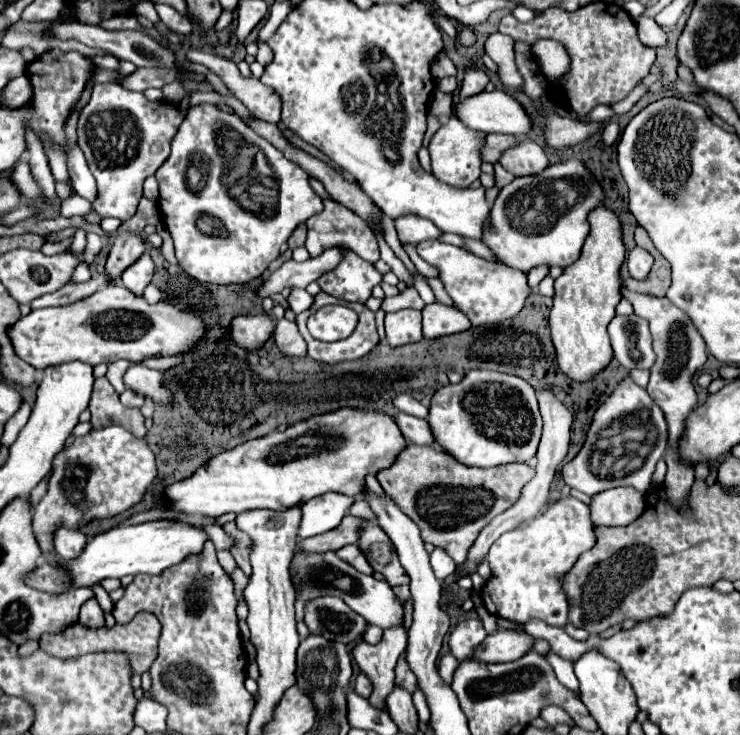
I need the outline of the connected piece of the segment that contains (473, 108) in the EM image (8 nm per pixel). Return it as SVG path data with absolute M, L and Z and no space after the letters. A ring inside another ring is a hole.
M482 91L458 101L454 115L474 131L528 135L530 119L522 105L504 91Z

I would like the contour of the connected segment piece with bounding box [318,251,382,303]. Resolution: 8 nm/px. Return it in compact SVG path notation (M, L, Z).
M346 251L342 263L324 273L318 279L318 285L322 291L344 299L344 301L358 301L366 303L366 299L372 295L372 287L382 281L382 275L374 269L372 263L356 257L356 253Z

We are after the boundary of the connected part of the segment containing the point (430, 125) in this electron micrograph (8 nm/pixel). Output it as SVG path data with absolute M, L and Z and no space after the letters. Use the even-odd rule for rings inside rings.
M428 114L428 116L427 116L427 131L424 135L424 139L423 139L423 143L422 143L422 145L424 147L428 147L430 140L432 139L434 134L438 131L438 129L441 126L442 126L442 123L437 117L433 116L431 114Z

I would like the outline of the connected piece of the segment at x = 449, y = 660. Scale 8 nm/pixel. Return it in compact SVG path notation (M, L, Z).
M450 653L444 655L444 657L440 659L438 673L440 673L440 677L442 677L442 681L444 681L446 685L450 685L450 681L452 681L452 673L454 673L456 667L458 667L458 661L456 661L456 657L450 657Z

